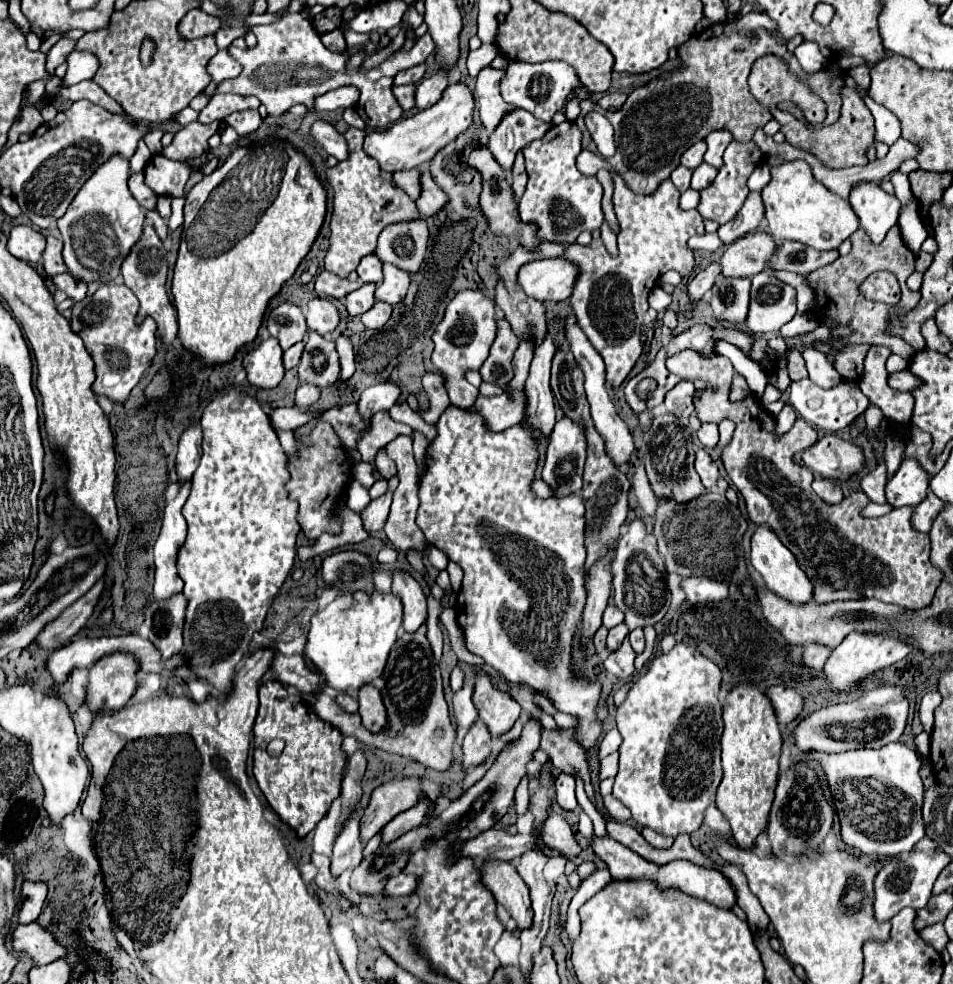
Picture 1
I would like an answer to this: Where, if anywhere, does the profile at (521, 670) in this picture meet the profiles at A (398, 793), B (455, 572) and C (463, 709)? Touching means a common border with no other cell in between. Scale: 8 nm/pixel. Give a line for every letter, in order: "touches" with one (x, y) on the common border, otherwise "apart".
A: apart
B: touches (462, 574)
C: apart

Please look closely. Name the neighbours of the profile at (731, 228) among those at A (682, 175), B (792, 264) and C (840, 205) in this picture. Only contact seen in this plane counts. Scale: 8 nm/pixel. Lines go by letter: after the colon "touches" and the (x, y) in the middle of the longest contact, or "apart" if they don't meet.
A: apart
B: apart
C: touches (763, 204)

